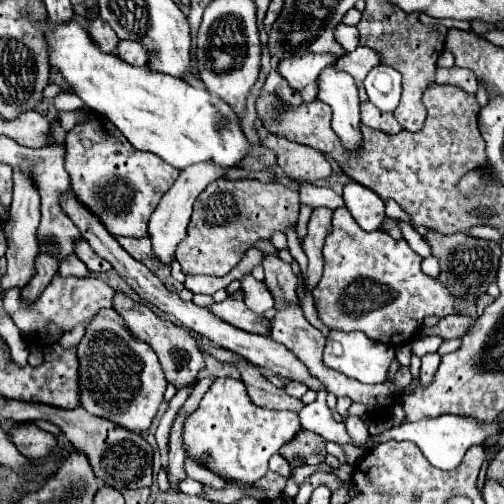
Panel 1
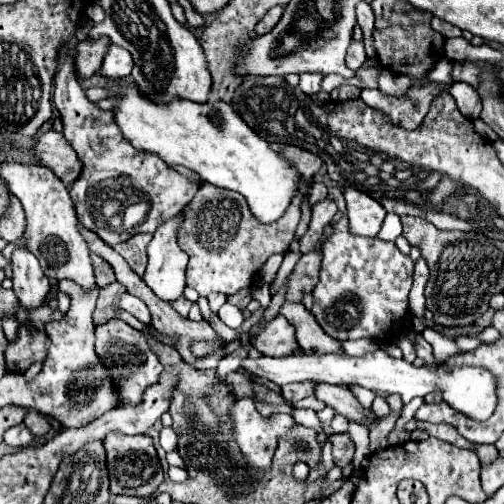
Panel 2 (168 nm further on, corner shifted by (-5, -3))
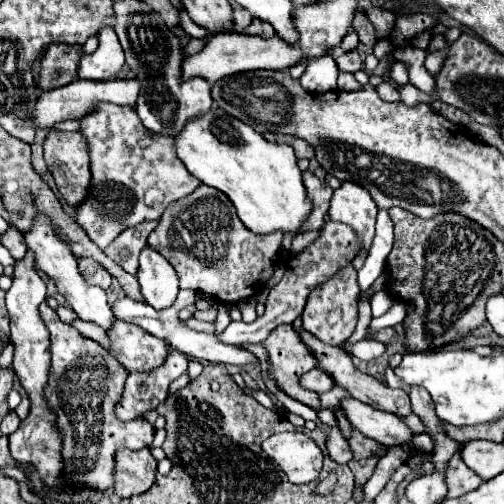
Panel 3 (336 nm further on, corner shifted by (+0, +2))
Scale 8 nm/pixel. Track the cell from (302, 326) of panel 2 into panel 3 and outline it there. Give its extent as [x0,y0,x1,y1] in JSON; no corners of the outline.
[299,328,411,416]

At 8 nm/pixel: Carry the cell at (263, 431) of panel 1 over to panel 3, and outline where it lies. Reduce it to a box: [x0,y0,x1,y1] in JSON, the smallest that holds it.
[261,432,321,484]

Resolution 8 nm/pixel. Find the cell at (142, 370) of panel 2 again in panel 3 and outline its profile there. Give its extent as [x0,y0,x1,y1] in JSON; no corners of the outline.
[107,320,167,372]

